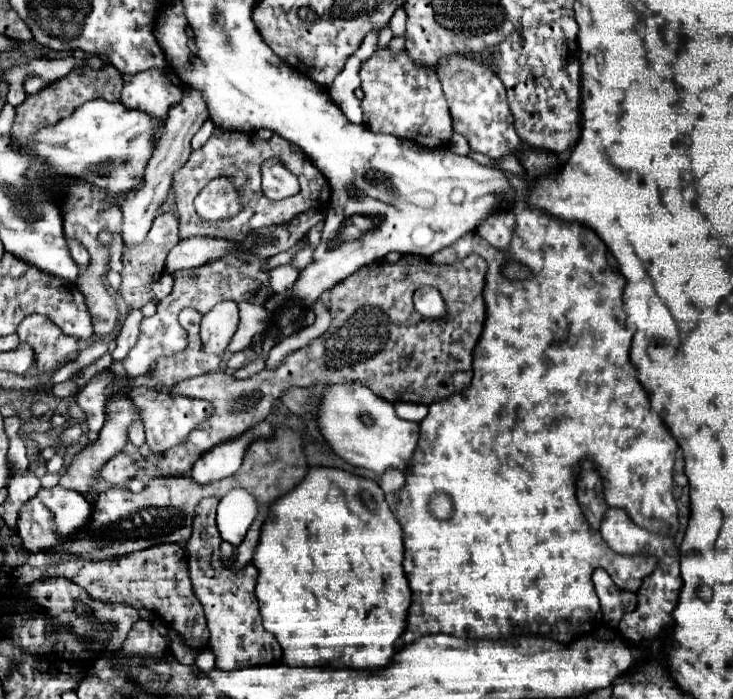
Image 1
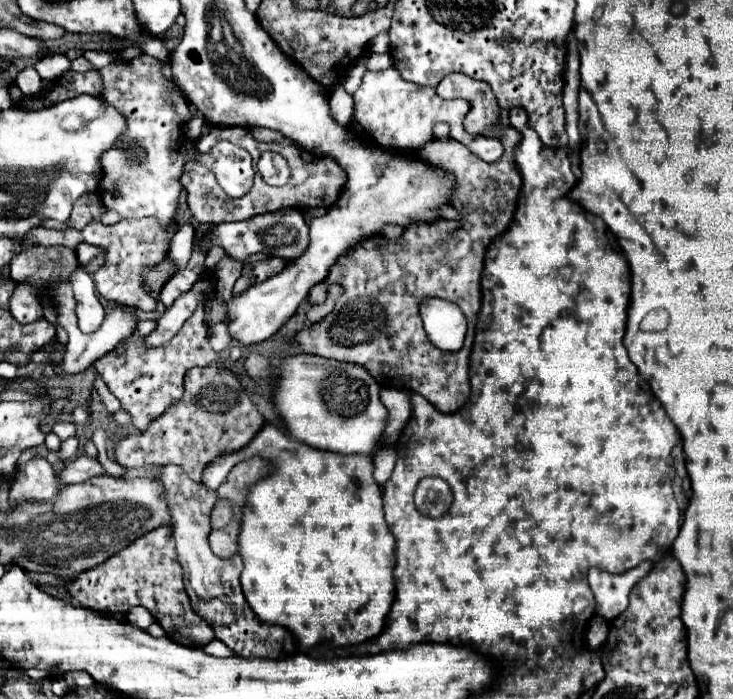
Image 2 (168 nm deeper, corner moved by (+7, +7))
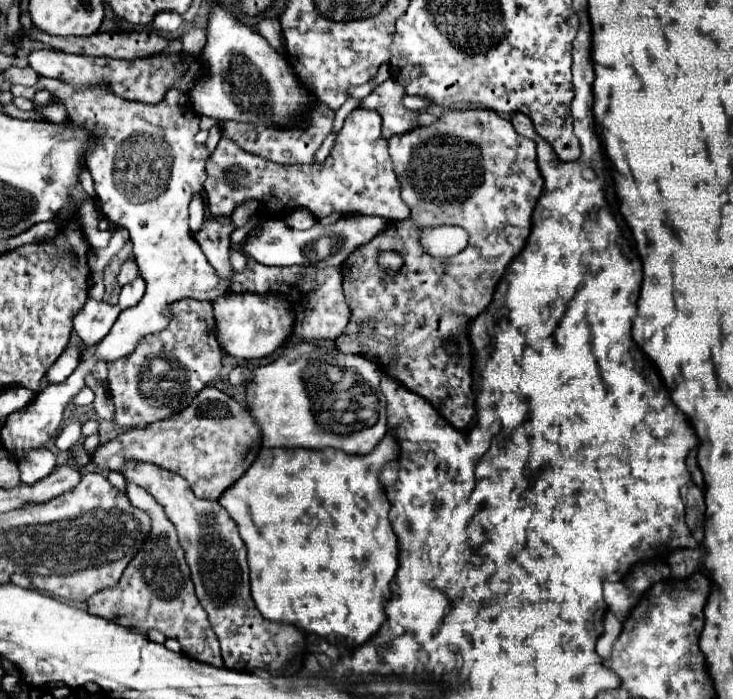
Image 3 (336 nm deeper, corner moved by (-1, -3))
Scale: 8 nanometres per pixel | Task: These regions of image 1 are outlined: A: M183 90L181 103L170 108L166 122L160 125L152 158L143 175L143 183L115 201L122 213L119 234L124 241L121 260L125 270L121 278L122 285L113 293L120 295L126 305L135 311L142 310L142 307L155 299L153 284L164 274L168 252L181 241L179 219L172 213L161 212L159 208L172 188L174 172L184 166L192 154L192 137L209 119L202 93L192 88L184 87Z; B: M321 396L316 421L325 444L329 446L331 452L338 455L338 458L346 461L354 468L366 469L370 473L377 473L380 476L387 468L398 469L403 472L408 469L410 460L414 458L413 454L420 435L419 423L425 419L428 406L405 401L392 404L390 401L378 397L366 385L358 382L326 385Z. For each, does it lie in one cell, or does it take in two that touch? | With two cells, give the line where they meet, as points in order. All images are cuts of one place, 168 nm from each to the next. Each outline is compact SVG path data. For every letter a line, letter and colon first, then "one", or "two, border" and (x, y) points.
A: two, border (160, 211), (151, 222), (151, 226), (142, 242), (134, 245), (124, 244)
B: two, border (393, 404), (395, 412), (401, 418), (414, 420), (418, 424)

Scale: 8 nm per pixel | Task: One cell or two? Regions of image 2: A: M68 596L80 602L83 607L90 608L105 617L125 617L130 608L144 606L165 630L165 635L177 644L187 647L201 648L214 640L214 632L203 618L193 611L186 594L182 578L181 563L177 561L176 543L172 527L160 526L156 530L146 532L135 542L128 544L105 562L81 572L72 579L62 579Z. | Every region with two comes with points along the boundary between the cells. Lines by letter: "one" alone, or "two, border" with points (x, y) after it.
A: one

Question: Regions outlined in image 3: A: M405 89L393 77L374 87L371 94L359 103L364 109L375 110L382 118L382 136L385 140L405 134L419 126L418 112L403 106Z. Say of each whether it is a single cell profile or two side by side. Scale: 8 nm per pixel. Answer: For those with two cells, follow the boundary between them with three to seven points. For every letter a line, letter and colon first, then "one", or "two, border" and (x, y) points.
A: one

